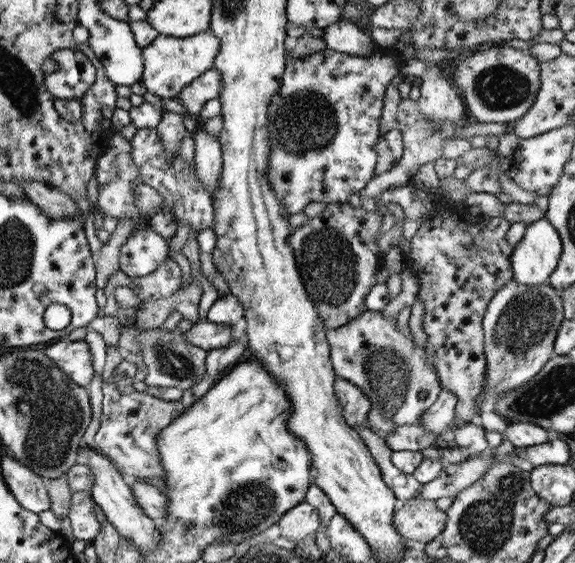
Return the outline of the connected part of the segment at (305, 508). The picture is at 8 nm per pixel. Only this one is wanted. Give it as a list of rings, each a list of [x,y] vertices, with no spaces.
[[[305,501],[295,504],[291,510],[281,514],[281,518],[277,520],[277,527],[280,535],[292,540],[295,545],[305,538],[313,540],[317,536],[317,530],[321,529],[317,511]]]

